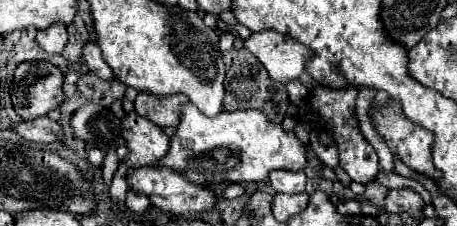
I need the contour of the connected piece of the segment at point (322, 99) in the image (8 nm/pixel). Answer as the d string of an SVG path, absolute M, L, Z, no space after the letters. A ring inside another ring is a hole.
M349 86L343 90L331 90L331 88L315 88L311 92L311 106L319 112L319 116L327 122L327 130L335 136L335 142L339 146L339 160L341 168L351 176L353 182L359 184L369 184L375 182L379 174L379 158L371 144L363 138L357 118L355 118L355 98L357 98L357 88Z

